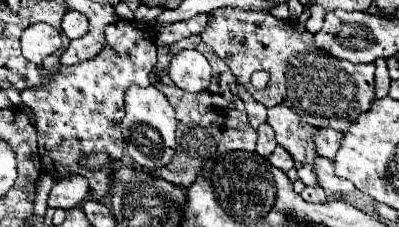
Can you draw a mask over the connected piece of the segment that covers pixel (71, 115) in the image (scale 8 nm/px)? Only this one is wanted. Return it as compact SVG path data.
M126 20L110 24L106 28L106 48L100 52L100 56L74 66L60 66L58 72L48 74L48 82L44 82L44 86L20 90L24 106L36 112L38 151L40 160L44 162L44 171L55 181L62 180L62 176L68 172L82 174L97 201L108 192L110 172L80 168L78 158L94 150L104 150L116 160L124 156L124 138L120 134L120 122L124 118L124 94L132 84L148 88L148 76L156 64L156 52L148 52L154 46L148 34L142 32L146 26L150 24L138 22L138 26L132 26L132 22Z

